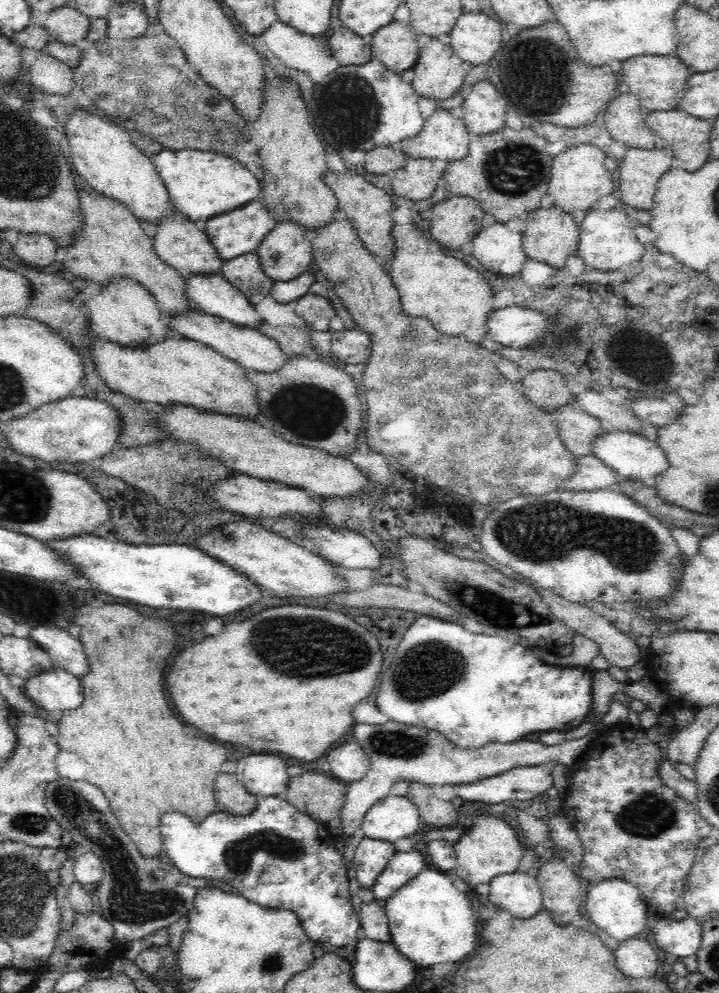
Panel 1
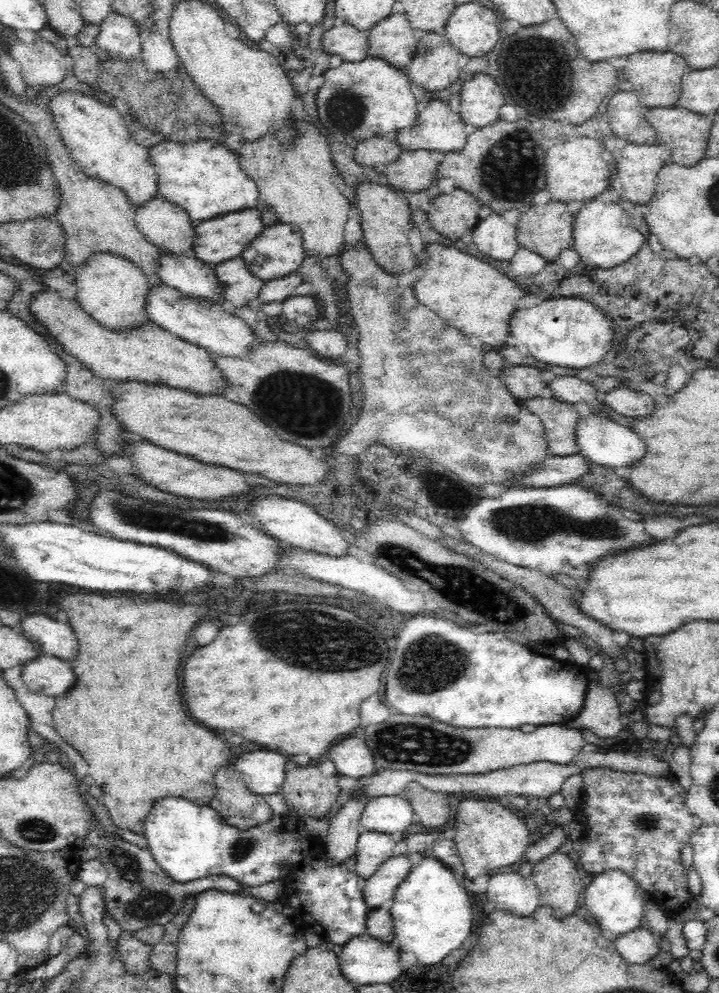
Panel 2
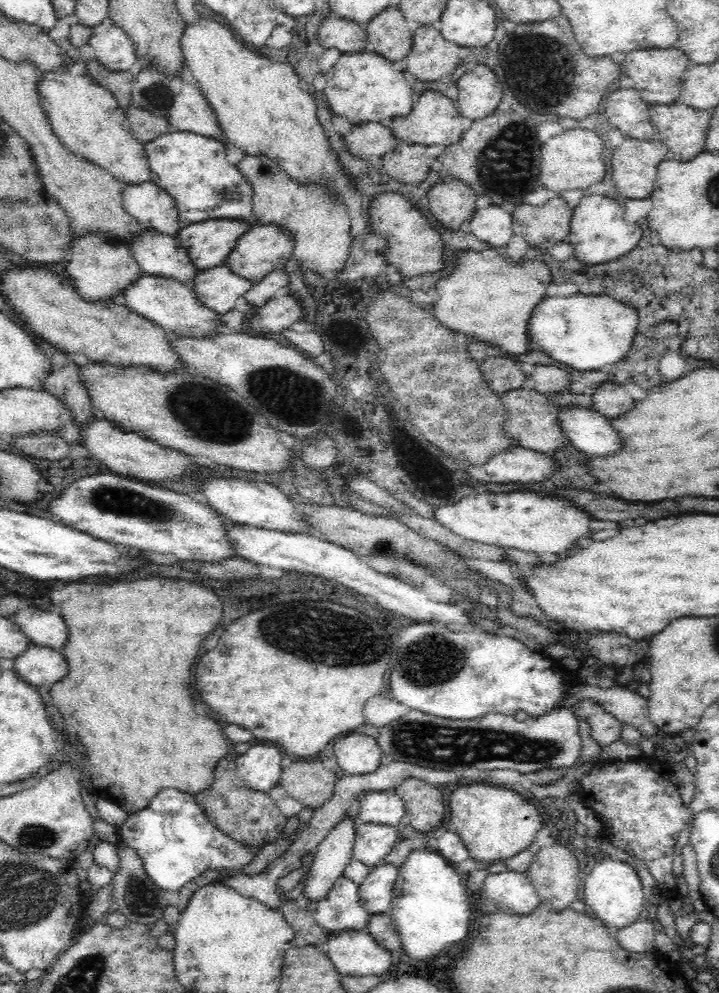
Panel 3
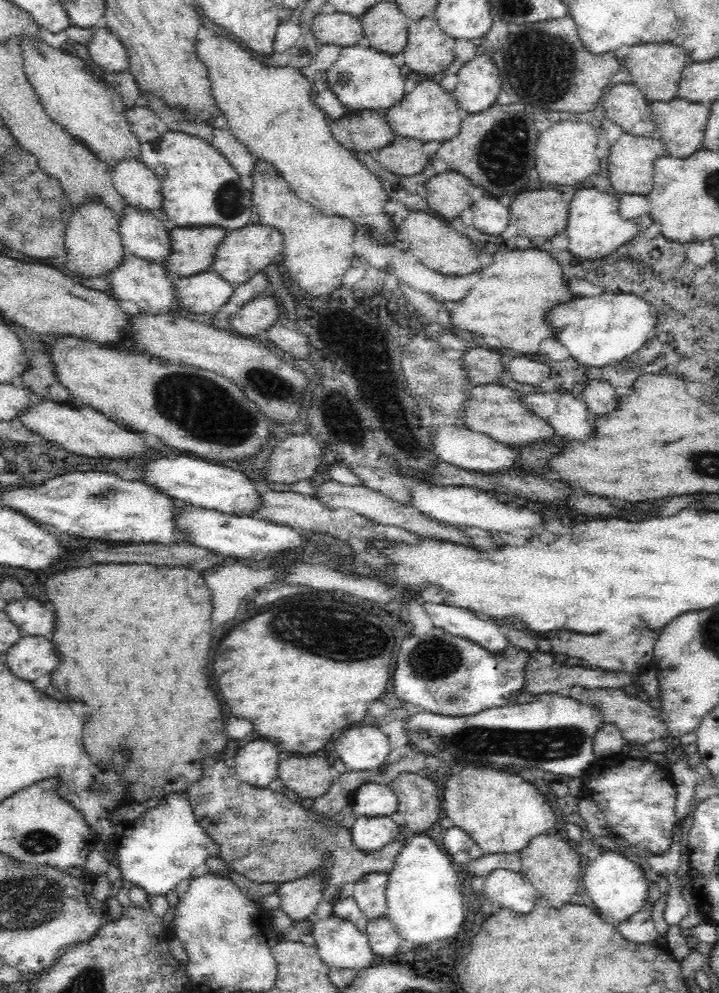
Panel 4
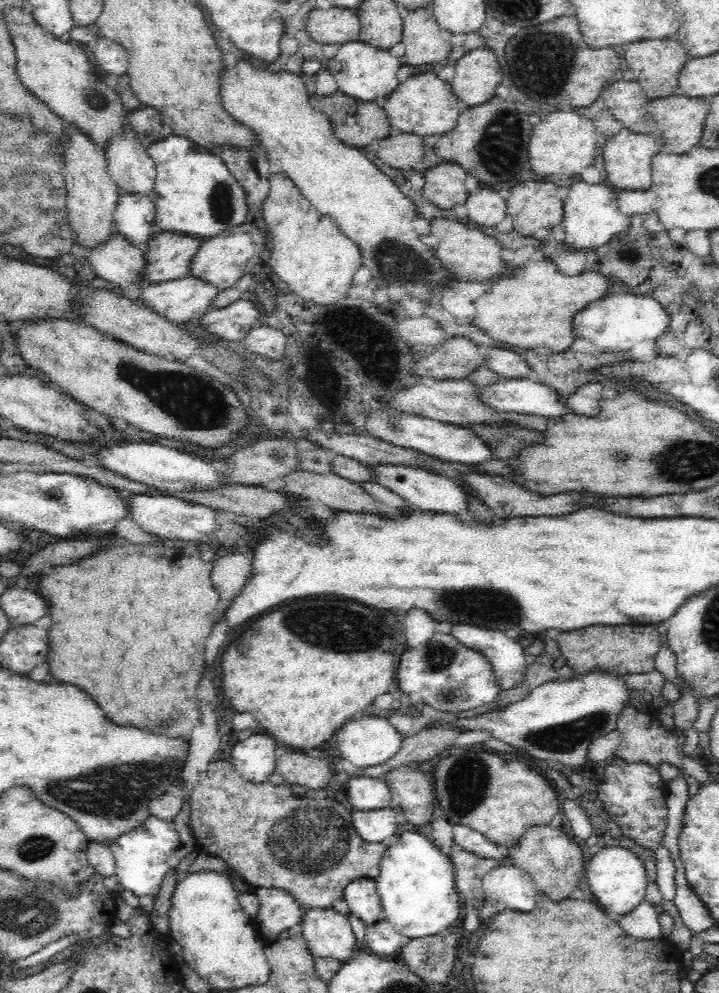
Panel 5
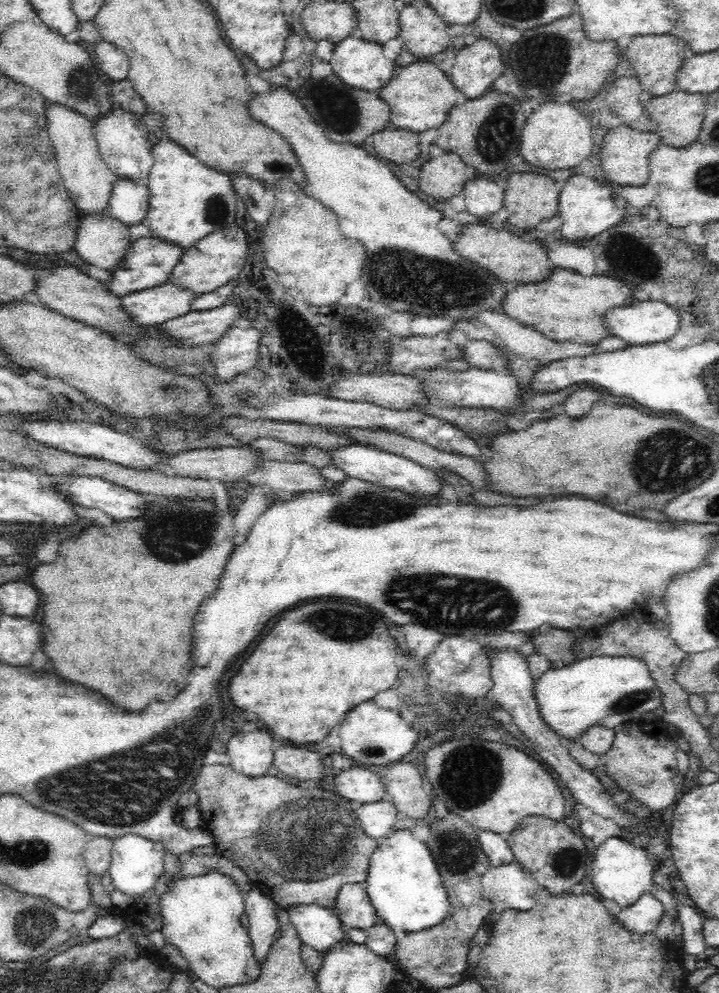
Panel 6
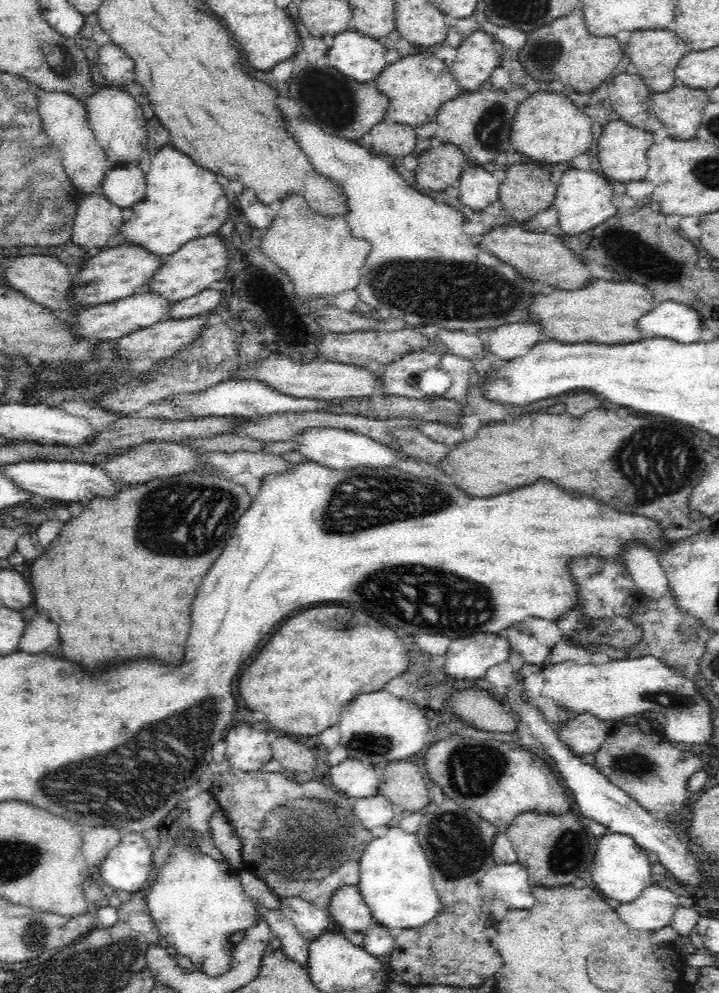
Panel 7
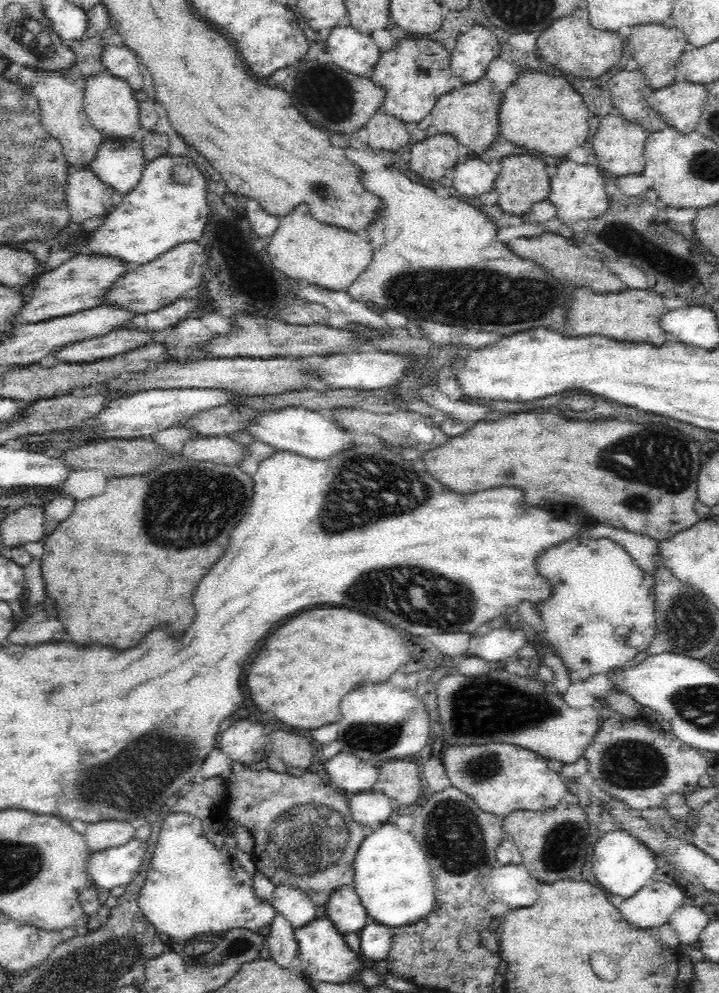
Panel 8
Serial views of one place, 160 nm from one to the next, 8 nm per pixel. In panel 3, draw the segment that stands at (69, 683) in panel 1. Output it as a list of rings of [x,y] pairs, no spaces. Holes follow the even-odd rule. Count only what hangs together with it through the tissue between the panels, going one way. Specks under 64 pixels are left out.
[[[30,644],[15,658],[13,670],[20,680],[37,688],[61,681],[68,674],[68,664],[56,649]]]

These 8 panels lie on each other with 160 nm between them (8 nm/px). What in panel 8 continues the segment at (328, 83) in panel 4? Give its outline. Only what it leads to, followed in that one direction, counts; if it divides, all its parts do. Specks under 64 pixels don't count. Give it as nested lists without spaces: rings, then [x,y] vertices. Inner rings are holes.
[[[346,22],[346,28],[338,25],[327,39],[327,56],[336,66],[358,76],[369,76],[382,50],[366,34],[360,34]]]

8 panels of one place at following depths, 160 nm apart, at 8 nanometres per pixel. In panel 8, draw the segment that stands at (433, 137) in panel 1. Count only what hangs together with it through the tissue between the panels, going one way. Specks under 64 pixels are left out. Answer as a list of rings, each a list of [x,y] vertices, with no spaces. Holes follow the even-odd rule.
[[[411,36],[408,40],[400,40],[392,50],[381,53],[368,77],[384,89],[382,112],[406,124],[420,122],[431,114],[436,101],[444,93],[465,85],[452,72],[451,54],[430,36]]]

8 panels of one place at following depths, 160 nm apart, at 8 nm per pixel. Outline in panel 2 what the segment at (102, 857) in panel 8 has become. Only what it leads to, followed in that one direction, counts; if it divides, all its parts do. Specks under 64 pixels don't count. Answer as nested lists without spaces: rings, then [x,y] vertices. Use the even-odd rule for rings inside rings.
[[[280,792],[264,795],[272,816],[266,823],[242,830],[225,823],[225,820],[210,806],[197,805],[181,797],[166,797],[156,801],[144,821],[144,848],[153,854],[161,870],[176,883],[187,883],[191,880],[206,878],[212,875],[224,875],[239,881],[243,888],[262,886],[276,880],[286,886],[283,900],[288,902],[300,917],[307,921],[308,927],[323,938],[324,943],[346,944],[352,937],[366,933],[368,908],[362,893],[358,890],[356,872],[348,870],[345,863],[330,862],[323,852],[324,843],[316,835],[310,835],[304,819],[297,815],[291,805],[288,805]]]

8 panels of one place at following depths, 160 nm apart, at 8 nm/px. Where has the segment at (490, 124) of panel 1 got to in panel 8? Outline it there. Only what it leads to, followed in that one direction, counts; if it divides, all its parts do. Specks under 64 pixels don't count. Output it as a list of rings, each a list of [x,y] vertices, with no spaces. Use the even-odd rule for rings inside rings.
[[[472,26],[463,32],[451,54],[452,72],[465,84],[480,80],[490,63],[500,56],[500,44],[484,26]]]

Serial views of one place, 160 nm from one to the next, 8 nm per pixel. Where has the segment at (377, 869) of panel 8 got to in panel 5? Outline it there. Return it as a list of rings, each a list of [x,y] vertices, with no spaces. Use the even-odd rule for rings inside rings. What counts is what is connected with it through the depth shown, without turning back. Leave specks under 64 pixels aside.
[[[406,831],[384,854],[377,873],[376,888],[384,918],[366,929],[362,948],[373,955],[396,957],[404,941],[434,936],[452,929],[464,907],[455,889],[453,864],[426,836]]]

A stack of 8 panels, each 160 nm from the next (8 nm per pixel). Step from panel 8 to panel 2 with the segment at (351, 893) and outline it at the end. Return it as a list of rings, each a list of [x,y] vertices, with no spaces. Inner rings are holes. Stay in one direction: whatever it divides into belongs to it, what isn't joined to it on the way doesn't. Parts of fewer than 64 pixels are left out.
[[[402,851],[383,862],[378,870],[366,880],[366,886],[363,888],[363,899],[367,908],[378,908],[382,902],[392,901],[398,885],[405,876],[408,876],[415,861]]]

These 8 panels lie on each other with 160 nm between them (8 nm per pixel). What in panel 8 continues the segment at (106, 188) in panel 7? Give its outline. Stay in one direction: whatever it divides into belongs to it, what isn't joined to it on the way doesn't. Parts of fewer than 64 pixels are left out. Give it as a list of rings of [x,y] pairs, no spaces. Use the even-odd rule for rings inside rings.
[[[104,138],[97,149],[91,171],[114,192],[127,195],[140,182],[146,162],[139,140],[116,141]]]

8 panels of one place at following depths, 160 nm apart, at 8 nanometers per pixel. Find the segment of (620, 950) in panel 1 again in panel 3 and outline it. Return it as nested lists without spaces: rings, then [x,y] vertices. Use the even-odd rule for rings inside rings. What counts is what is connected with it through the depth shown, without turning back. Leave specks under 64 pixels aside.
[[[637,920],[617,932],[618,944],[632,953],[652,952],[658,925],[656,922]]]

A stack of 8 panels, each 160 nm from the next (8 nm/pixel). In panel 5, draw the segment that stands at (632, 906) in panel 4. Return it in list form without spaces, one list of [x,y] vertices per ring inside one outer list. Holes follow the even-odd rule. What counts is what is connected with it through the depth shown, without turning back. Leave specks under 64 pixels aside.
[[[606,846],[595,856],[588,857],[586,883],[595,899],[600,900],[600,906],[606,912],[622,916],[632,912],[642,901],[646,900],[646,869],[643,862],[637,858],[634,852],[630,852],[629,846]]]

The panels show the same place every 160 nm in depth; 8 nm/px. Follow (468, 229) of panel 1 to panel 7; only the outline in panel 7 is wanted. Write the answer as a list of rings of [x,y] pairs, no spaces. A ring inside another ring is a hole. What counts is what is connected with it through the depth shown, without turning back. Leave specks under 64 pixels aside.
[[[442,144],[435,149],[429,148],[421,153],[420,157],[415,161],[415,179],[418,186],[436,192],[445,191],[450,186],[458,187],[461,172],[465,167],[463,160],[462,151],[456,145]]]

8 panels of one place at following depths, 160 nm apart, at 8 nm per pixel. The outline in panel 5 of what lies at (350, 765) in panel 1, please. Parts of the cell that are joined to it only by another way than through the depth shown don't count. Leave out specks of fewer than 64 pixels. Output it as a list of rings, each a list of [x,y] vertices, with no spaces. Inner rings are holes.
[[[362,716],[344,724],[336,742],[340,756],[358,766],[378,766],[399,752],[403,738],[384,718],[380,716]]]

